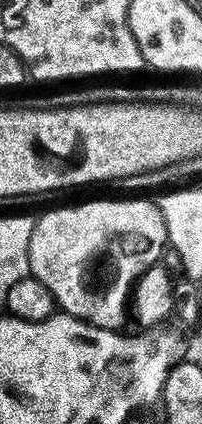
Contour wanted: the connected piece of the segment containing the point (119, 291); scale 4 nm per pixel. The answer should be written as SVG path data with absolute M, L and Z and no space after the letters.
M83 201L80 205L67 205L64 209L51 209L48 213L38 214L33 233L29 239L29 267L30 276L41 279L49 291L53 291L58 308L64 313L73 315L82 321L90 321L91 324L102 329L122 330L123 320L129 317L129 294L134 290L139 280L153 266L160 264L161 256L168 248L167 228L163 222L163 216L159 211L159 206L152 201Z

